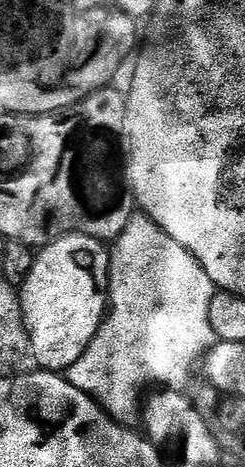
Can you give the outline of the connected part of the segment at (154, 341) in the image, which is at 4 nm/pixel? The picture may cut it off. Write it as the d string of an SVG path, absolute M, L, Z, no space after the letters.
M133 215L129 219L125 231L121 231L121 235L115 238L113 248L110 250L110 255L109 312L107 316L103 318L103 324L99 327L99 334L92 339L91 346L87 348L85 355L81 355L81 359L77 359L77 363L73 363L73 367L66 370L65 376L69 383L73 383L73 387L85 391L85 395L92 397L113 420L119 422L120 425L131 427L140 420L141 396L139 397L139 392L141 392L146 385L174 386L176 384L175 380L177 380L178 377L185 376L187 368L189 368L195 360L196 364L196 362L206 354L207 350L216 344L217 338L212 325L209 323L209 303L213 303L217 290L214 283L209 279L209 275L205 275L205 267L201 267L201 263L197 258L185 247L181 247L181 243L177 243L177 239L169 239L169 235L165 235L165 231L161 231L161 227L157 223L153 223L153 219L149 219L146 215Z

